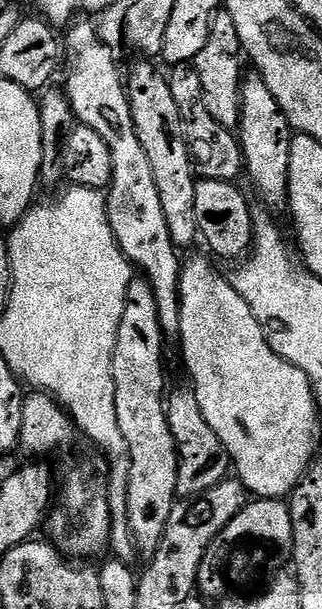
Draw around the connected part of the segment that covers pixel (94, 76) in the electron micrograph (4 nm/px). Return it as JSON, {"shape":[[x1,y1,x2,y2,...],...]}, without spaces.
{"shape":[[77,20,68,27,67,33,63,38,63,74,65,70,65,87,63,93,69,100,69,107,73,109,74,119,80,125,90,126,95,132,99,132,99,136,103,136,103,140,107,144,107,148,111,148,111,164,113,165,113,178,109,181,107,187,107,197,105,199,105,207,107,208,107,220,111,224,111,232,115,236,115,240,119,244,119,248,123,252,123,256,132,264,151,284,151,288,155,292,155,304,159,304,159,324,161,325,161,333,166,339,177,340,181,336,181,292,179,289,179,261,177,262,178,247,173,245,171,240,171,232,167,232,167,220,163,216,163,204,159,204,159,188,155,188,155,176,151,176,151,163,147,161,147,152,143,152,143,144,139,144,139,136,135,136,135,128,133,127,133,117,131,116,131,108,129,107,129,96,127,93,126,83,123,81,123,74,117,71,117,62,113,59,113,54,107,47,101,43,101,38,97,35,97,30,92,26,92,21]]}

